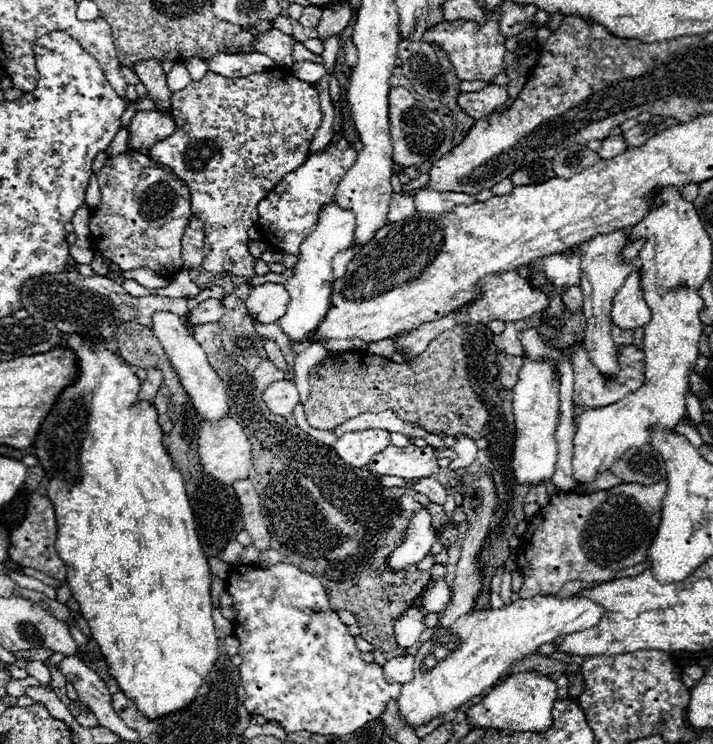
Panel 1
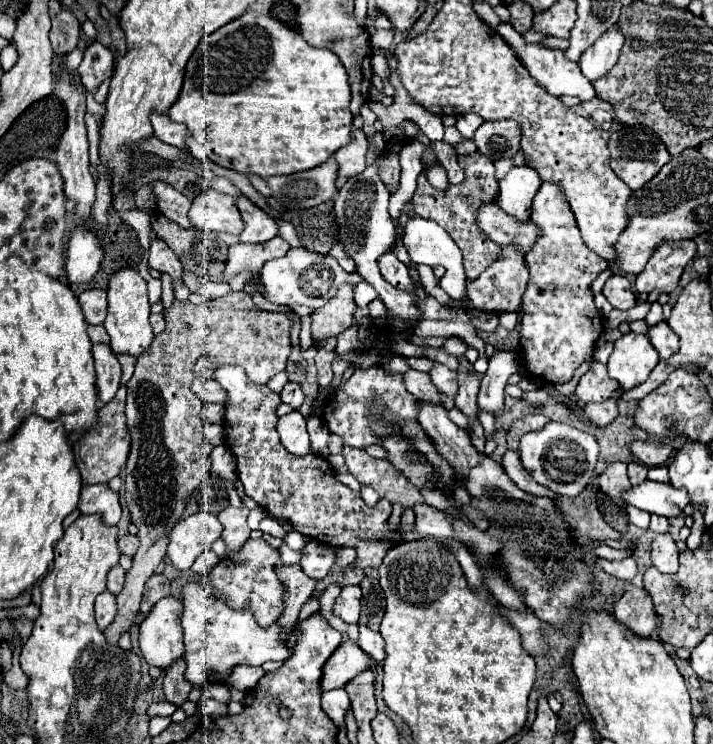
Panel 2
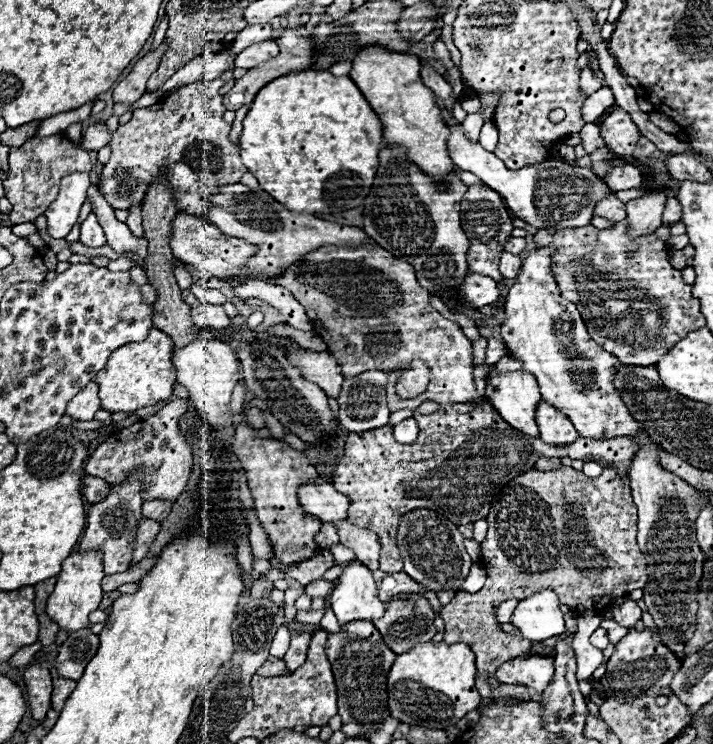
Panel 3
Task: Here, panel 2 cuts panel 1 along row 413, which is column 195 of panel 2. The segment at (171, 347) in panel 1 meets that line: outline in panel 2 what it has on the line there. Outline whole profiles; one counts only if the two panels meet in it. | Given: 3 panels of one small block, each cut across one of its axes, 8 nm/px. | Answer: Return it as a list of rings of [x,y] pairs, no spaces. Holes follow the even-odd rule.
[[[208,188],[194,198],[188,218],[194,228],[204,232],[242,232],[242,218],[236,208],[236,200],[214,188]]]

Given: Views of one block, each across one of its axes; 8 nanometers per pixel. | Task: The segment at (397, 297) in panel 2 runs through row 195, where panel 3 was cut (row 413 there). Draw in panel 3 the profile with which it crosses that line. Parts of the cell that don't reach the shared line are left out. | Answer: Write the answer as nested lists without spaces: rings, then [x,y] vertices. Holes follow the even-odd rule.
[[[404,368],[396,370],[366,370],[354,378],[346,378],[342,384],[342,392],[338,396],[338,422],[348,430],[348,432],[366,432],[374,430],[378,426],[388,424],[390,410],[386,408],[386,386],[388,386],[388,376],[396,374],[400,376]]]

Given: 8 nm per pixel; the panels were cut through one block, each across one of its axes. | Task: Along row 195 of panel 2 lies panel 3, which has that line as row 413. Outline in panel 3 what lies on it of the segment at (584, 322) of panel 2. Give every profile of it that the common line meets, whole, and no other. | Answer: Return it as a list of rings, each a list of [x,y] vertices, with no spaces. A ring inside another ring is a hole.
[[[546,402],[538,404],[536,422],[540,428],[540,438],[546,444],[568,446],[570,442],[574,442],[578,438],[578,432],[574,430],[572,422],[562,412],[554,410],[554,406],[548,406]]]

